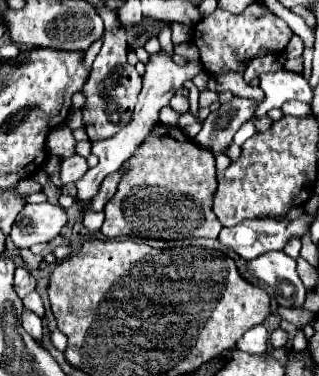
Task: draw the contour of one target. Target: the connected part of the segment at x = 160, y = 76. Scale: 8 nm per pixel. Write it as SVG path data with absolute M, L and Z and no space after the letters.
M159 51L155 55L149 57L147 61L147 67L145 67L145 75L143 75L143 89L139 93L139 101L137 101L137 107L135 107L135 113L133 113L133 119L131 123L121 129L117 135L113 135L111 139L103 139L103 141L91 141L91 153L99 157L99 163L95 169L89 169L75 185L77 185L77 201L83 205L83 223L89 231L99 231L101 225L103 225L103 213L93 213L87 209L87 203L89 199L97 193L101 181L109 175L109 173L115 173L131 155L133 151L145 141L145 137L149 135L149 131L159 123L159 109L165 107L169 103L169 99L175 95L175 91L179 87L183 87L185 81L191 81L197 73L201 73L203 67L197 63L197 65L177 65L173 63L171 55L165 53L165 51Z

